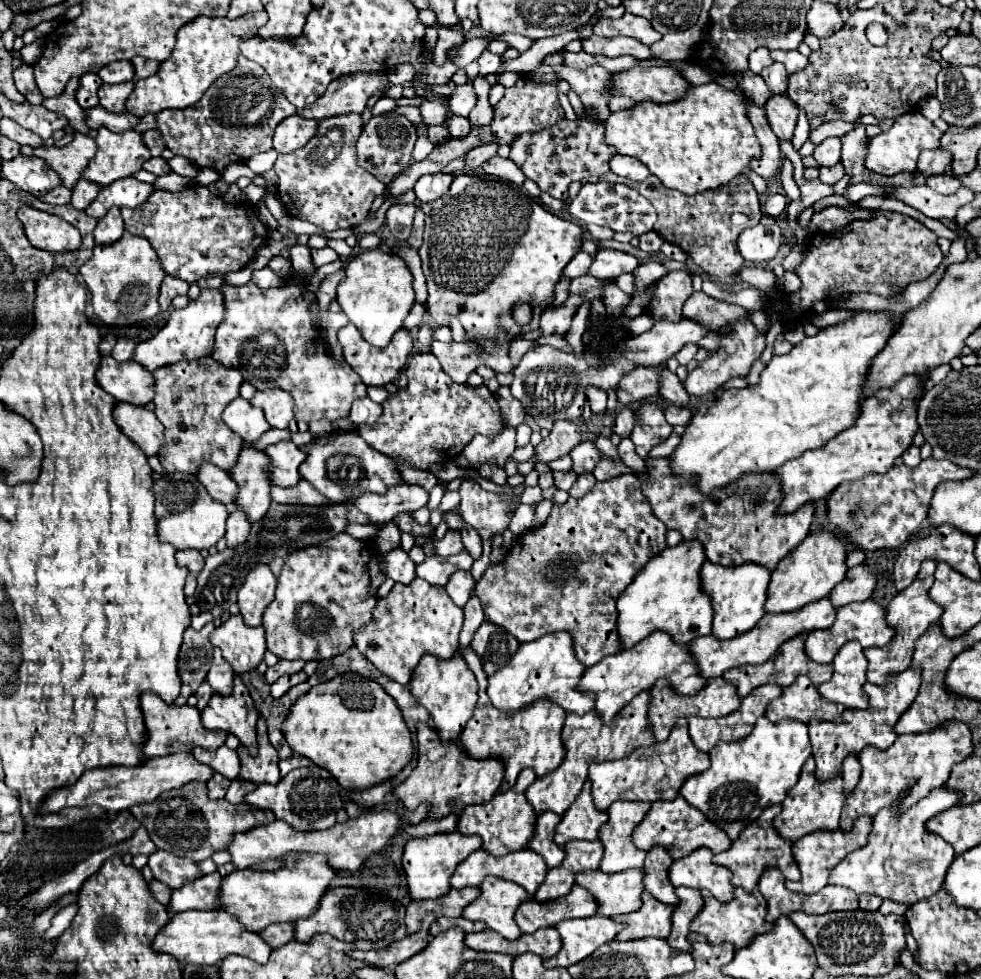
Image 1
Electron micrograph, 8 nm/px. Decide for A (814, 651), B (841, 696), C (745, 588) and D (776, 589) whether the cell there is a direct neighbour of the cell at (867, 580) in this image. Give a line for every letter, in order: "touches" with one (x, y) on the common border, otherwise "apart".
A: touches (853, 602)
B: apart
C: apart
D: touches (837, 583)

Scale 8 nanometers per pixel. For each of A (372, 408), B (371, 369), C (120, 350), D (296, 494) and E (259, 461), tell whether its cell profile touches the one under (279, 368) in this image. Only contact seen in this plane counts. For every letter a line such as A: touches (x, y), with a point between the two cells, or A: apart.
A: touches (352, 402)
B: touches (356, 373)
C: apart
D: apart
E: apart

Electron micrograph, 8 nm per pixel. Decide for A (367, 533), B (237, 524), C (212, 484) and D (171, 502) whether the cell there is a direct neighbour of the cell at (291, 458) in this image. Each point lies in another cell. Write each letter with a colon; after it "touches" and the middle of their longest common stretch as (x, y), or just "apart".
A: apart
B: apart
C: apart
D: apart

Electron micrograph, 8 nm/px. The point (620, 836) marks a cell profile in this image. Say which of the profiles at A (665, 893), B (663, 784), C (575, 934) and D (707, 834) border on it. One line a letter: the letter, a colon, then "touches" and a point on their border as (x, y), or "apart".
A: touches (644, 859)
B: touches (627, 800)
C: apart
D: touches (635, 827)

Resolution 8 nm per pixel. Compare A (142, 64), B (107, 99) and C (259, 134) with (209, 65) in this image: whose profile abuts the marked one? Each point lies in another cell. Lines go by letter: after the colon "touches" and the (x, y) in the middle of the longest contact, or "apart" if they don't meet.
A: touches (149, 76)
B: touches (128, 96)
C: touches (204, 92)

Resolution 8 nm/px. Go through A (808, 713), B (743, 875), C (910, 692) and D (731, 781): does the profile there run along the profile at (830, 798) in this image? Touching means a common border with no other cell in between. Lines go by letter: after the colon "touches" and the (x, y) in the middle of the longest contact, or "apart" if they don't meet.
A: apart
B: touches (779, 833)
C: touches (837, 775)
D: touches (797, 779)

